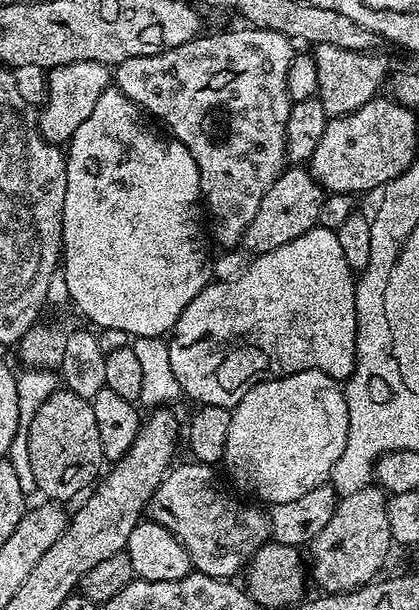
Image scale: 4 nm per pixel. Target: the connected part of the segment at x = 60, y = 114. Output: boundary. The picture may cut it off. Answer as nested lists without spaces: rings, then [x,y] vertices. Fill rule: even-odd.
[[[77,61],[69,65],[50,68],[47,75],[47,104],[37,115],[39,133],[45,141],[56,145],[66,144],[77,133],[78,127],[86,121],[97,105],[101,93],[112,86],[113,71],[106,63]]]

